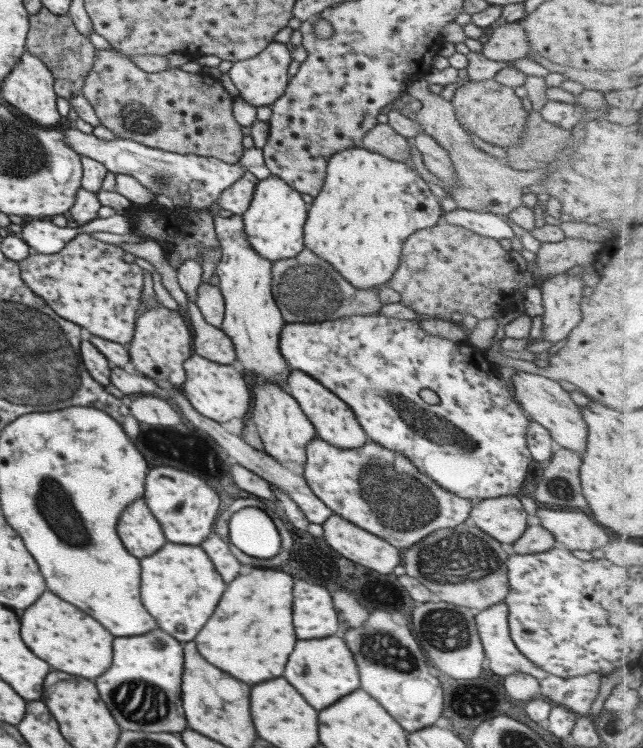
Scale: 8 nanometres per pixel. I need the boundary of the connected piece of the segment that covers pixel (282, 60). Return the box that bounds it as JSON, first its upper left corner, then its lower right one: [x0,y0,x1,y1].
[226,41,291,107]

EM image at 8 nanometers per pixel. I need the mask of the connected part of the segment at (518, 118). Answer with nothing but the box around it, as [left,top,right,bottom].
[450,79,529,148]

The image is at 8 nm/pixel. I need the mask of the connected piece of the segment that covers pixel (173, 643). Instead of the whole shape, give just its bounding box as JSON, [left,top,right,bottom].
[93,627,185,732]

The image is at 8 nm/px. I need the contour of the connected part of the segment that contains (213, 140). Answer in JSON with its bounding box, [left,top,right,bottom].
[81,47,243,164]

